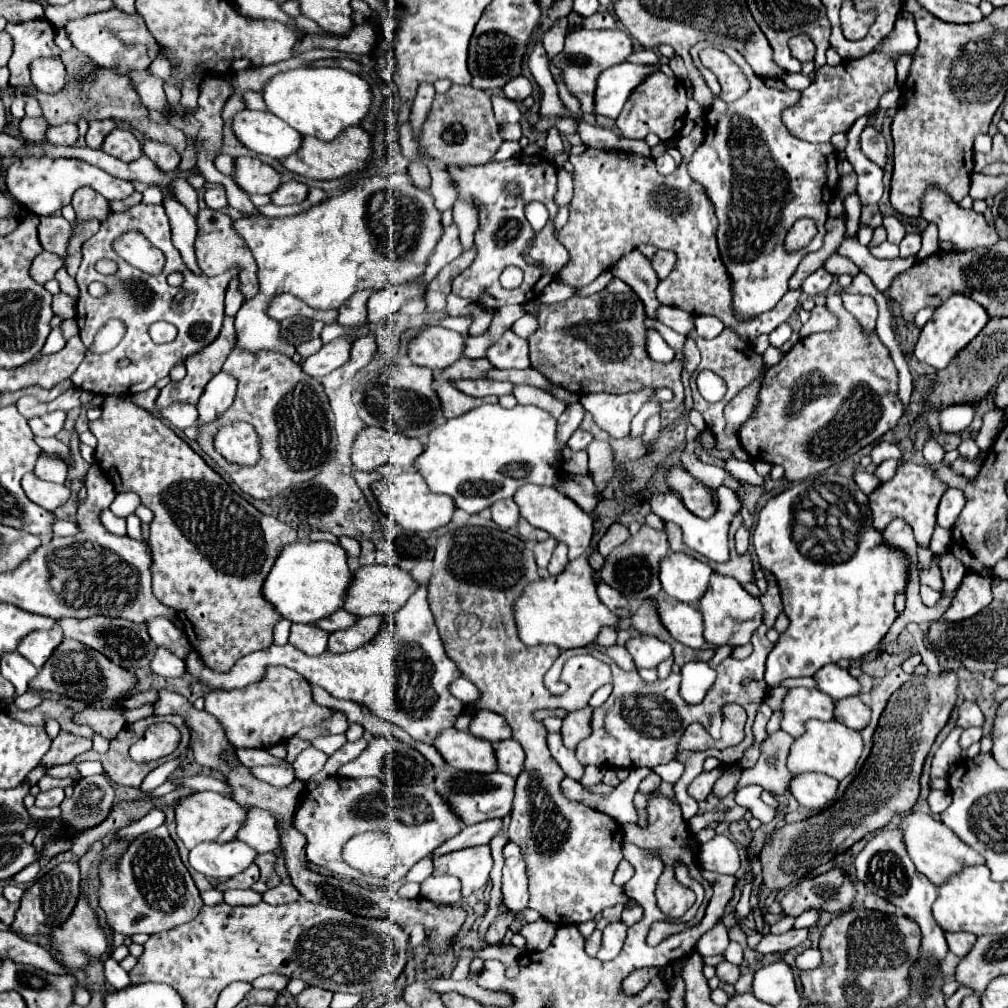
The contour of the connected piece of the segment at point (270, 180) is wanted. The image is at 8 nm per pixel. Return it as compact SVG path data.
M239 157L235 161L235 181L245 193L273 193L281 183L281 173L257 157Z

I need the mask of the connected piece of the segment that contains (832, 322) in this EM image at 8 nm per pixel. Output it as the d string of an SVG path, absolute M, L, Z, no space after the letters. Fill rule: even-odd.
M821 305L821 307L815 307L811 311L809 321L801 325L799 337L807 337L807 335L819 333L819 331L831 331L831 329L835 329L835 325L837 325L837 317L833 313L829 313L825 305Z

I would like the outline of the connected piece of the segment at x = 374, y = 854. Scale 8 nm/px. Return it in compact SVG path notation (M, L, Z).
M363 833L351 837L343 845L343 859L363 875L371 877L387 877L393 871L393 863L389 861L389 855L393 851L393 845L385 833Z

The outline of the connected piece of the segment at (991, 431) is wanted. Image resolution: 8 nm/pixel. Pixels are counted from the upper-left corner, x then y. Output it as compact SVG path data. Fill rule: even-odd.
M993 409L993 411L985 413L983 427L981 427L979 435L975 437L975 443L979 445L979 449L987 451L993 445L997 433L999 433L999 423L1001 423L1001 411L999 409Z

